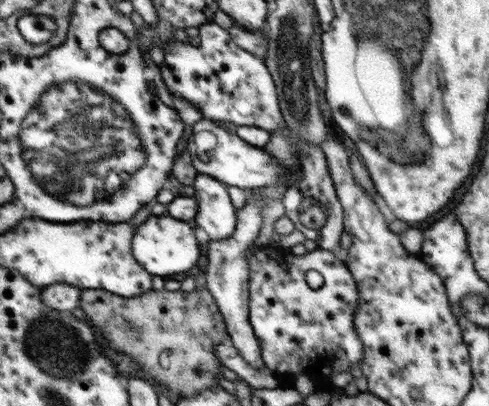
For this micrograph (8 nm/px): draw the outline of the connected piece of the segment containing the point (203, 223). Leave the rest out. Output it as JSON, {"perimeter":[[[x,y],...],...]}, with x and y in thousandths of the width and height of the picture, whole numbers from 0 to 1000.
{"perimeter":[[[407,429],[397,453],[403,530],[393,547],[425,571],[431,591],[474,581],[485,549],[483,515],[470,495],[462,456],[440,438]]]}

